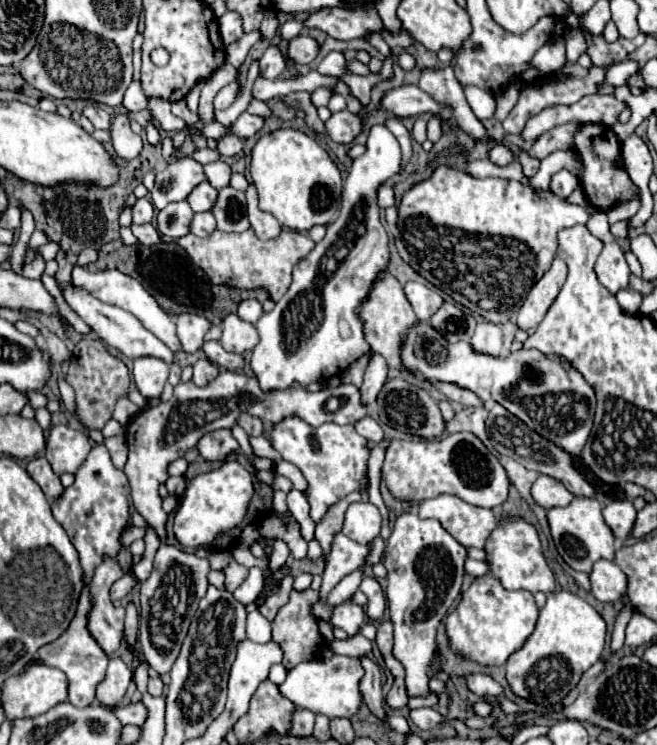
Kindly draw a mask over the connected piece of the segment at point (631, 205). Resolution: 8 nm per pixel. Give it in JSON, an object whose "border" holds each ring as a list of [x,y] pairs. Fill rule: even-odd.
{"border":[[[639,195],[631,197],[629,201],[623,201],[623,203],[615,205],[615,207],[611,207],[611,209],[607,211],[609,223],[613,225],[613,223],[617,223],[617,221],[623,221],[623,219],[633,217],[633,215],[637,213],[637,209],[639,209],[639,207],[641,207],[641,203],[639,203]]]}

